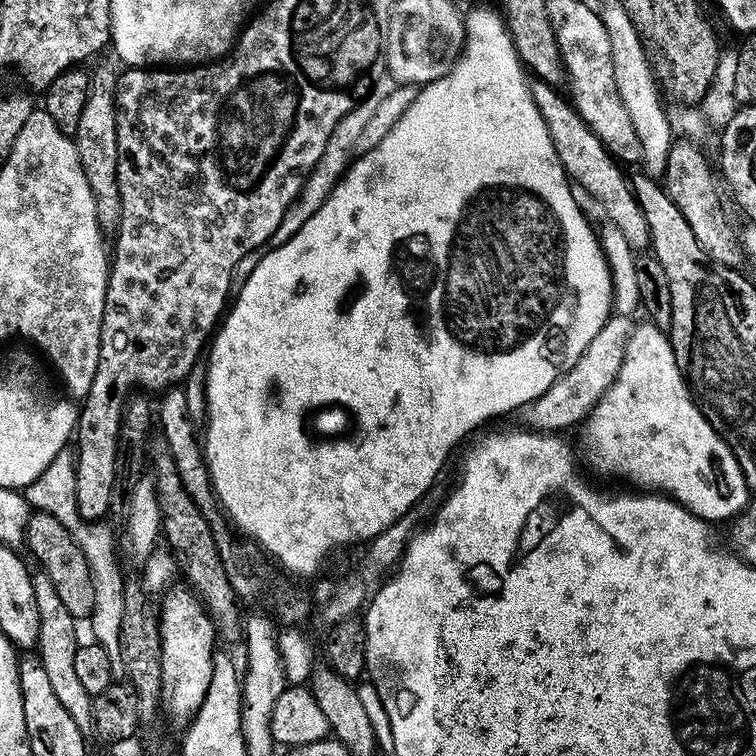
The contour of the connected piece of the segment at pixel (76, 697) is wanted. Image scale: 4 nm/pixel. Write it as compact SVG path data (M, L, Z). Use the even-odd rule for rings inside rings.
M34 576L31 580L34 586L34 602L38 610L39 638L37 640L36 654L39 662L46 671L46 678L53 687L54 694L58 697L58 702L62 703L66 711L74 720L81 733L85 736L93 733L93 712L92 697L83 689L82 682L78 679L78 674L74 669L74 654L80 645L79 638L76 638L76 618L72 616L62 600L58 597L58 592L54 584L45 576Z

